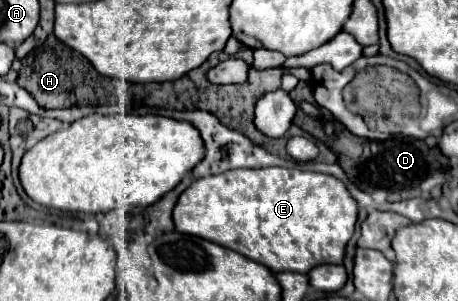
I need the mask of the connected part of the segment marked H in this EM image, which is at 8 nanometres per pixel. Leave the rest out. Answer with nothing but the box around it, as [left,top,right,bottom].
[16,35,132,115]

